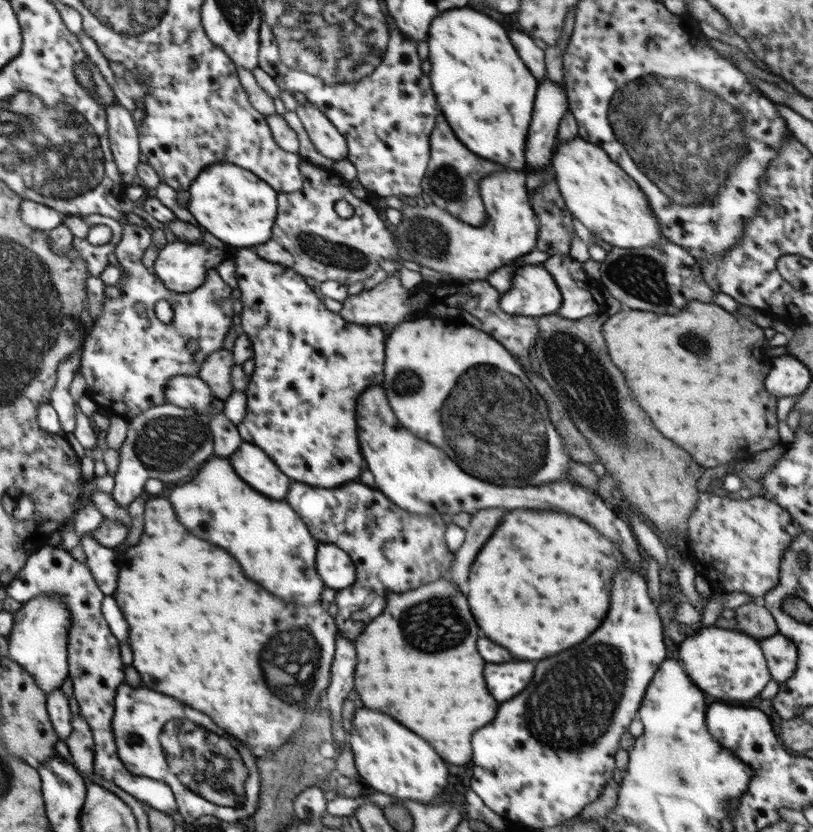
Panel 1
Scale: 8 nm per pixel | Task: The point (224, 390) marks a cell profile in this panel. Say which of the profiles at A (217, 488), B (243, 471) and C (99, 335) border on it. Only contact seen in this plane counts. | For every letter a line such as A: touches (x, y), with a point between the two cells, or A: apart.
A: apart
B: apart
C: touches (205, 359)

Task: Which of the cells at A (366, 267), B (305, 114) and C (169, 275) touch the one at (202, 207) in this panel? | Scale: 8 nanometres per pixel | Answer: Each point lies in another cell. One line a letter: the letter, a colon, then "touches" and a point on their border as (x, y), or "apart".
A: touches (273, 224)
B: apart
C: touches (220, 239)

